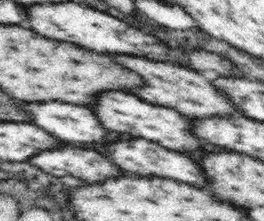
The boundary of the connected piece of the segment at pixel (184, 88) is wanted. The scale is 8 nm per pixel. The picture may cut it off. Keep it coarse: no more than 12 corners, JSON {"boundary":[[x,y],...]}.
{"boundary":[[114,54],[140,74],[134,94],[192,118],[232,116],[196,70]]}

